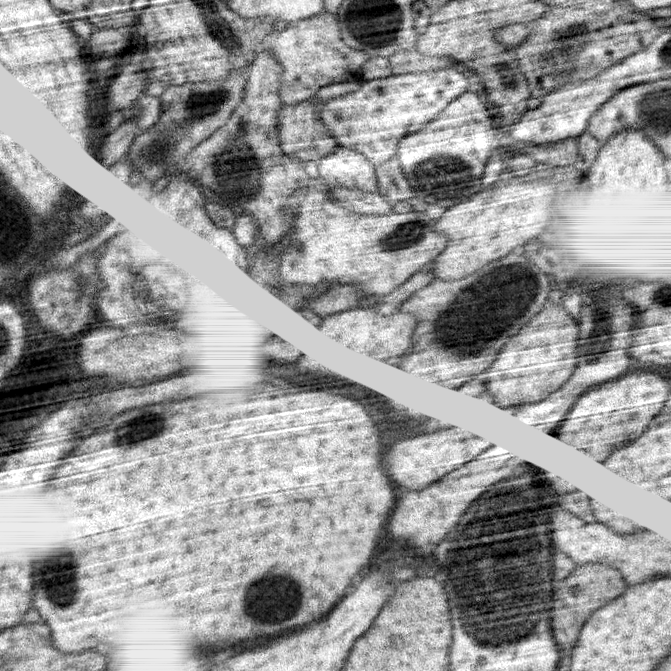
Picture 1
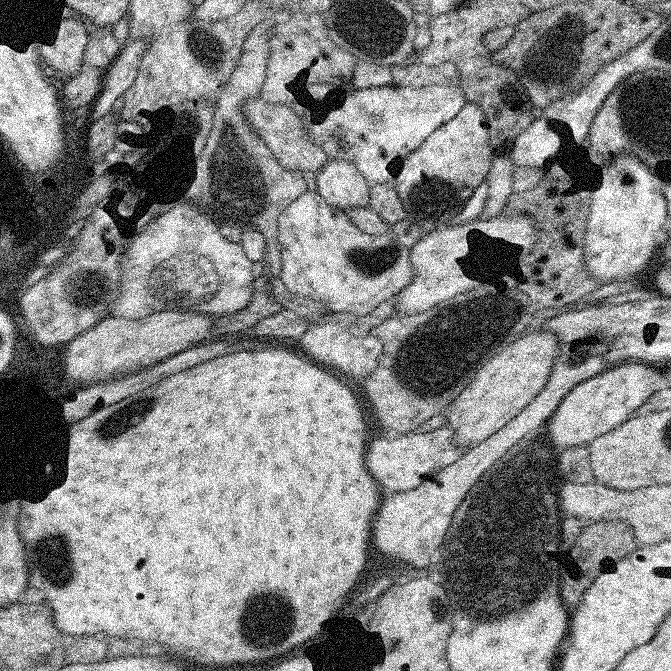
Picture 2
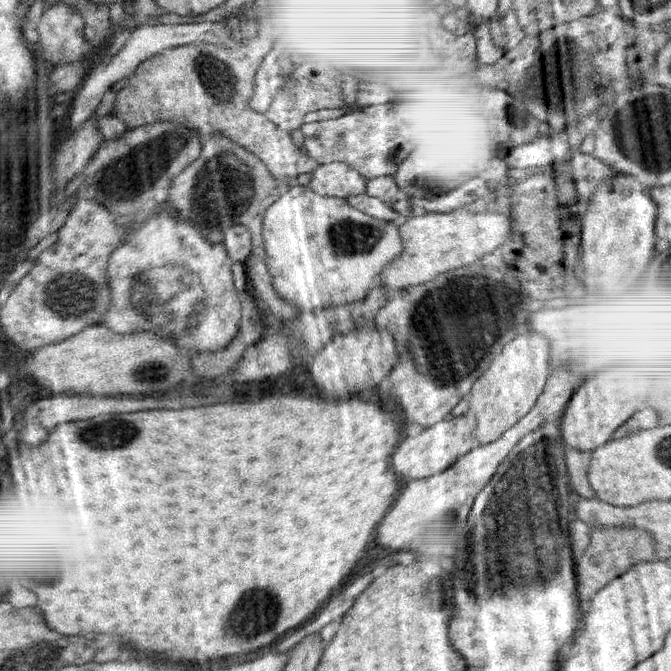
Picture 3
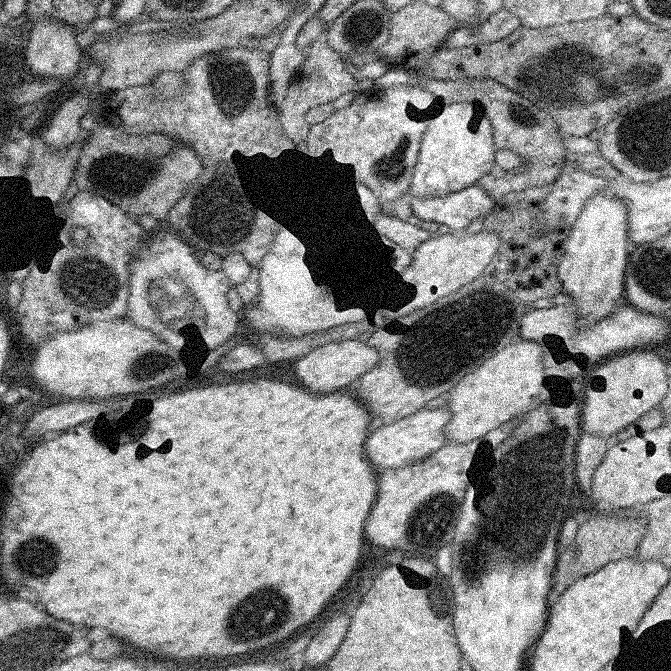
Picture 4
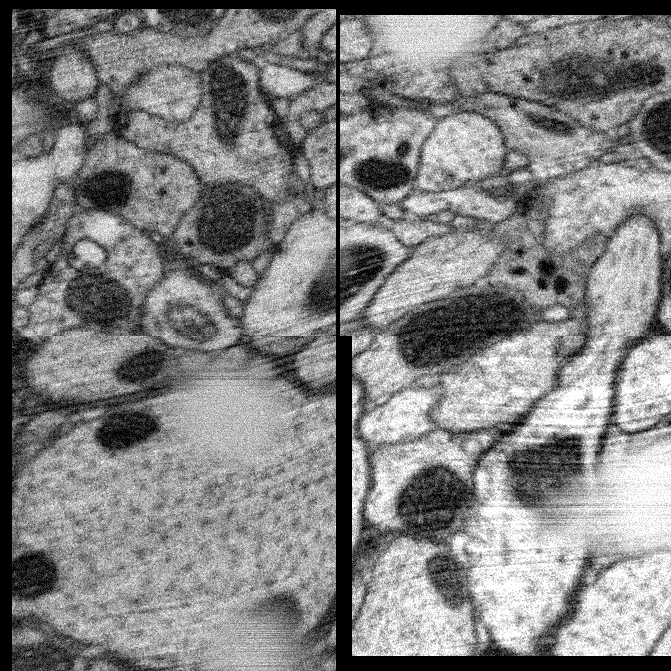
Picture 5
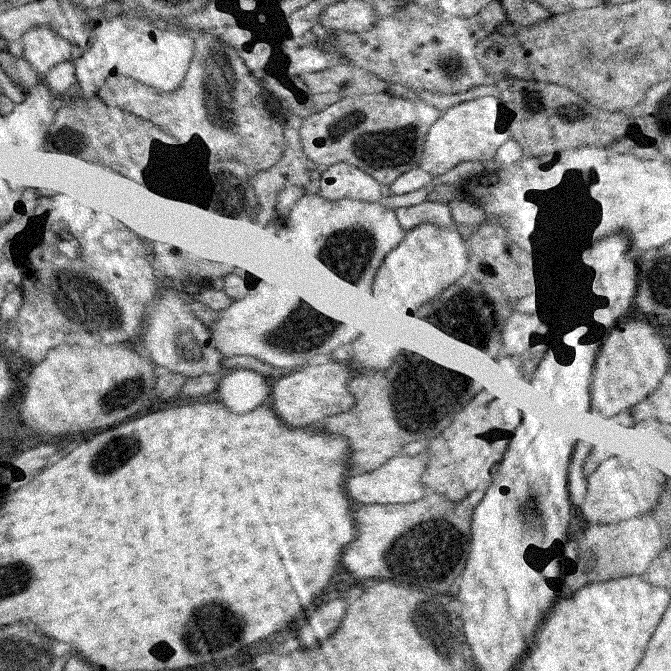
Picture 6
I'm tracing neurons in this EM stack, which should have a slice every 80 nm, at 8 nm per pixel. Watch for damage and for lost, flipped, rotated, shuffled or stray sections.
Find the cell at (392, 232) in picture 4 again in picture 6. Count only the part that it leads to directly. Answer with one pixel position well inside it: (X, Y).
(427, 213)

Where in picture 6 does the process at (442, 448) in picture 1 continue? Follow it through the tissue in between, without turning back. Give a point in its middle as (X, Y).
(398, 484)

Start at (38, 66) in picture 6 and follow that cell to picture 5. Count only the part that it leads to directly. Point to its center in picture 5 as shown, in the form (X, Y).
(73, 74)

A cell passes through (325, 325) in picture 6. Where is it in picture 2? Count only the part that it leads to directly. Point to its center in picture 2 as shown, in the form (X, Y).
(322, 256)

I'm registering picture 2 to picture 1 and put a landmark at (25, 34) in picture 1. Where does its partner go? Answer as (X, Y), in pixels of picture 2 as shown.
(17, 83)

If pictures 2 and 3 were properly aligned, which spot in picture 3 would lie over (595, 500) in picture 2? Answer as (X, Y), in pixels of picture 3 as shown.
(600, 515)

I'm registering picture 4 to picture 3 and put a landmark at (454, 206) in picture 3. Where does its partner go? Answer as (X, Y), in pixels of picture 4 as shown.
(465, 216)

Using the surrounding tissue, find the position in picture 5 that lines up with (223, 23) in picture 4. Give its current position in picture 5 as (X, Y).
(218, 26)

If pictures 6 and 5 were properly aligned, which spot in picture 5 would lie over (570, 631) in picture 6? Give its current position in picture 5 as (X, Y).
(601, 595)

